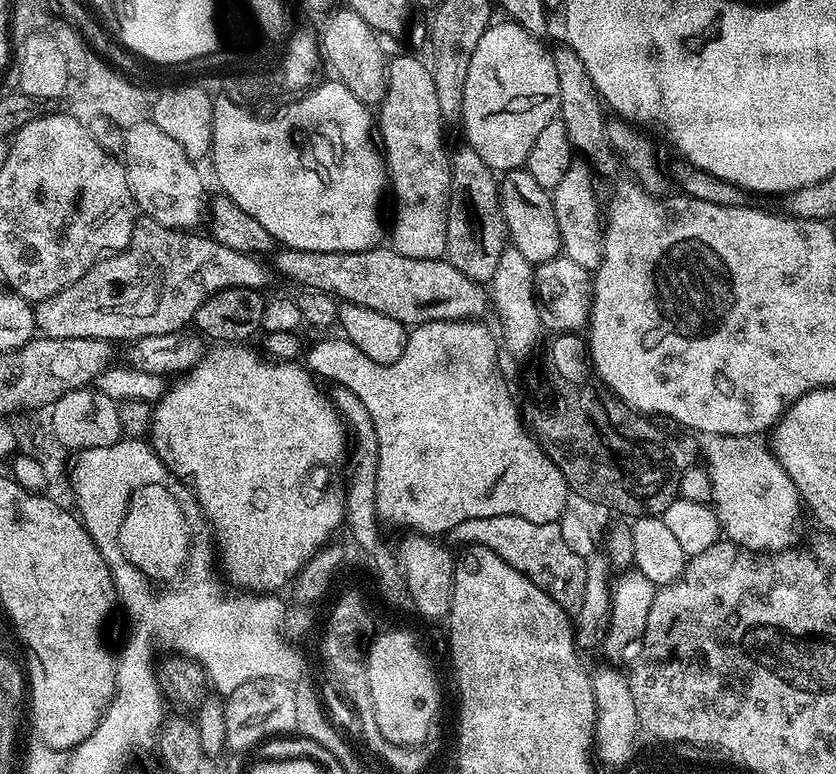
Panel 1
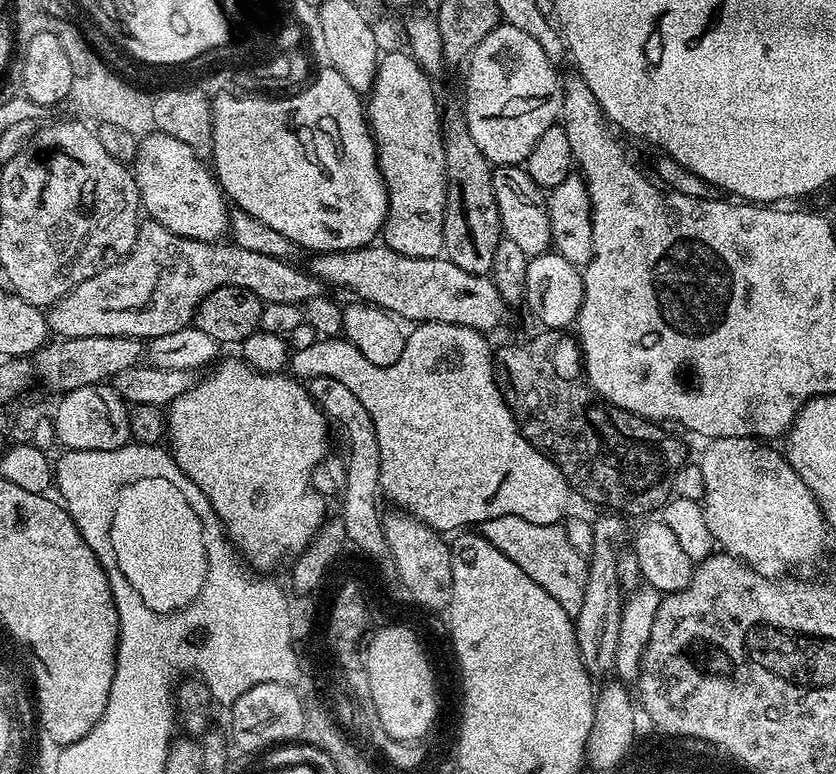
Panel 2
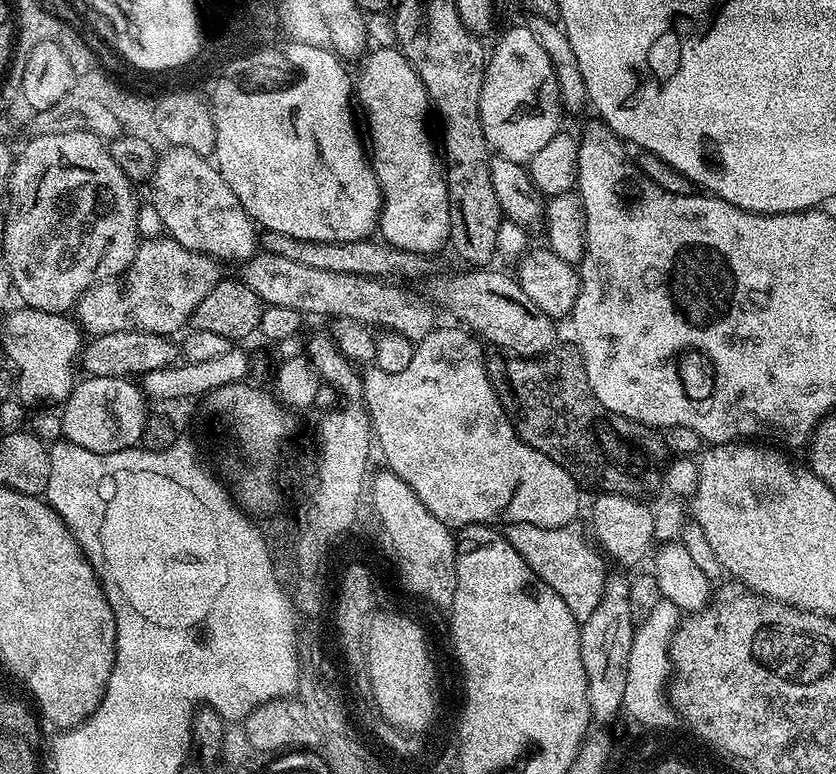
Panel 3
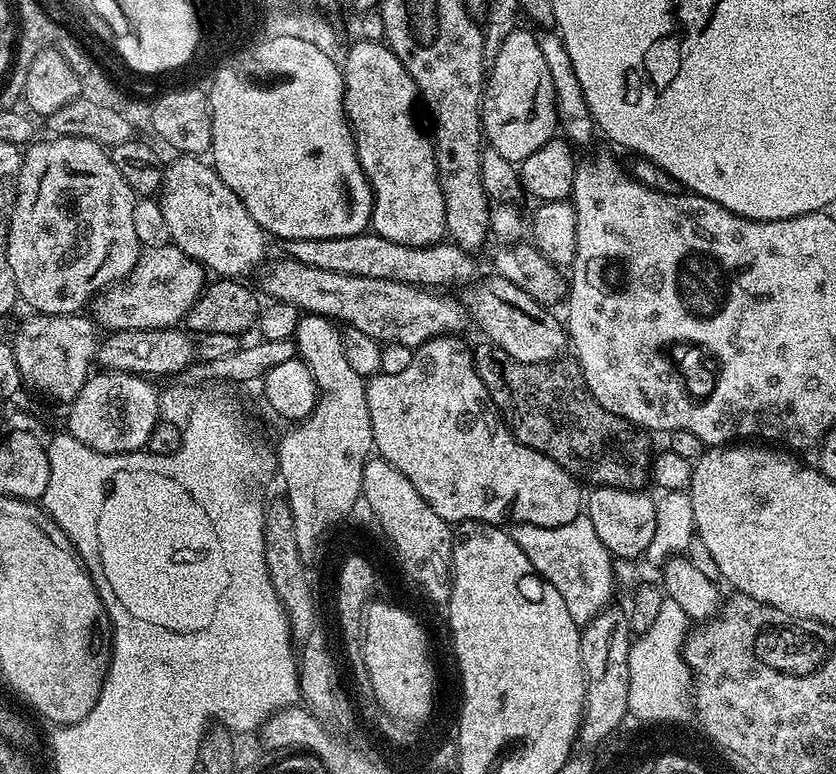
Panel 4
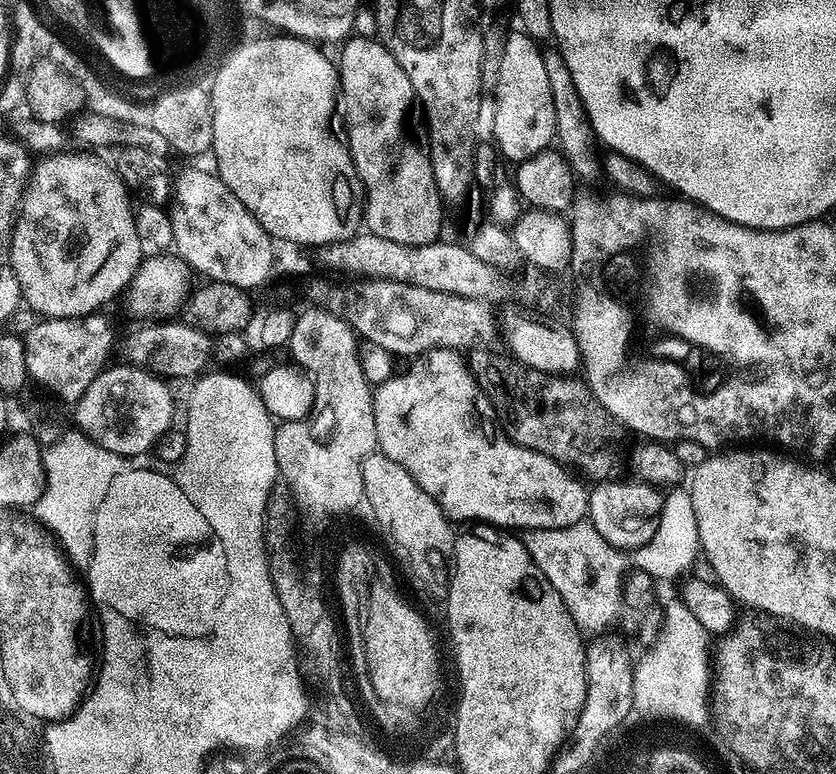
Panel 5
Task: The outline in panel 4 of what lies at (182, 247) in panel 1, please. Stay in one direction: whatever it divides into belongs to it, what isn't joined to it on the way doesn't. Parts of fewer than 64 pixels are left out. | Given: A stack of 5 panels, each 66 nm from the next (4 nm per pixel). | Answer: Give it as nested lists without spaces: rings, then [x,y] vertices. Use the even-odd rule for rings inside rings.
[[[171,242],[160,244],[157,248],[145,247],[134,270],[130,270],[122,282],[105,288],[91,301],[91,319],[108,332],[125,332],[131,328],[175,328],[187,317],[190,306],[194,306],[204,291],[204,276],[204,265]],[[291,258],[283,259],[261,278],[261,293],[313,316],[327,316],[333,322],[362,330],[362,334],[385,345],[400,344],[415,350],[435,336],[460,334],[464,328],[466,309],[459,299],[451,300],[415,284],[334,274],[334,270],[318,270]]]

